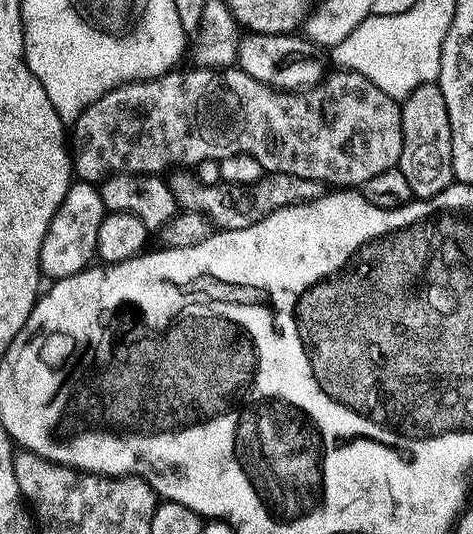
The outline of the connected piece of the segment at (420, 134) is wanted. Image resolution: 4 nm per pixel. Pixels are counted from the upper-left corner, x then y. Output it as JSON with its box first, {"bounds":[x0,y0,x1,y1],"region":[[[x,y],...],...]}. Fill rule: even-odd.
{"bounds":[399,81,453,195],"region":[[[437,81],[419,85],[401,103],[403,150],[399,169],[410,183],[413,195],[436,195],[453,183],[453,140],[450,136],[449,113]]]}

